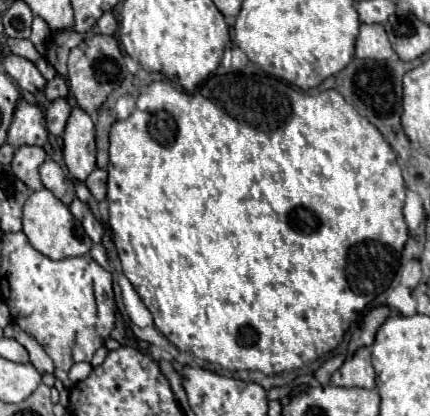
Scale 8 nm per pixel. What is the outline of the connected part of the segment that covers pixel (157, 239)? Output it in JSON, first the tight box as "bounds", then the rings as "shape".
{"bounds":[107,73,407,375],"shape":[[[241,73],[213,75],[213,77],[207,79],[207,83],[209,85],[201,87],[197,91],[197,95],[193,95],[193,93],[185,93],[185,91],[174,87],[169,81],[155,81],[141,91],[141,95],[137,99],[137,109],[127,119],[115,121],[111,127],[111,133],[109,133],[111,149],[109,149],[109,165],[107,165],[107,173],[109,173],[109,179],[107,179],[107,201],[109,201],[109,227],[111,227],[111,233],[113,233],[113,243],[115,243],[115,249],[117,249],[117,255],[119,255],[121,261],[121,269],[123,269],[123,275],[131,281],[131,285],[139,293],[139,297],[145,303],[145,307],[153,313],[155,327],[179,351],[193,353],[195,357],[199,357],[203,361],[209,361],[209,363],[217,363],[217,365],[221,365],[221,367],[225,367],[229,371],[247,369],[247,371],[261,371],[265,375],[275,375],[275,373],[299,369],[305,363],[315,361],[317,357],[333,351],[341,343],[341,339],[343,339],[345,331],[349,329],[349,325],[359,320],[359,313],[379,295],[379,291],[383,293],[391,285],[391,281],[395,277],[395,267],[399,265],[399,257],[401,257],[403,245],[407,241],[407,225],[405,225],[405,219],[403,219],[403,213],[401,213],[403,201],[397,199],[401,195],[405,197],[405,185],[403,185],[401,167],[397,165],[395,151],[389,147],[389,143],[385,143],[385,139],[377,131],[377,127],[371,125],[365,117],[361,117],[335,89],[327,89],[327,91],[321,91],[317,95],[303,95],[303,93],[295,91],[293,87],[289,87],[287,83],[283,83],[283,81],[275,79],[275,77],[265,77],[263,73],[259,73],[259,75],[241,75]]]}

